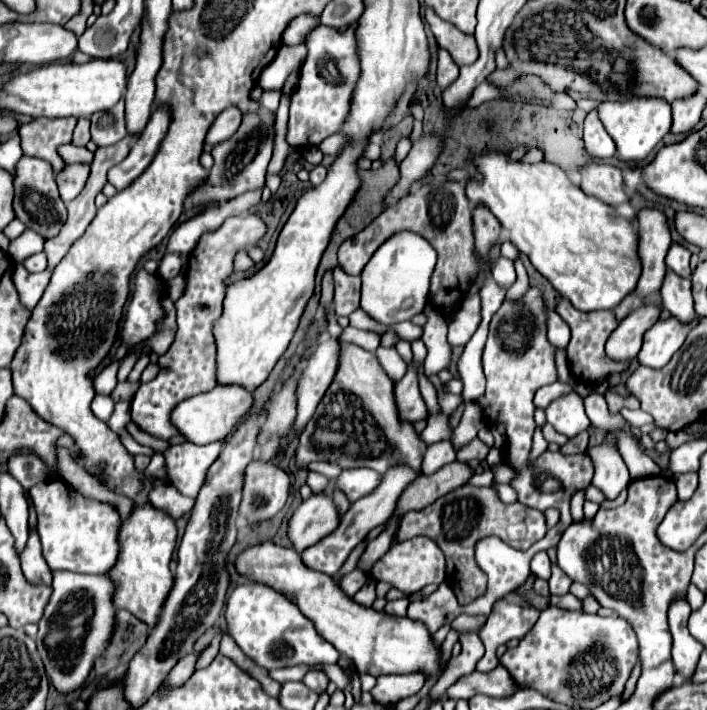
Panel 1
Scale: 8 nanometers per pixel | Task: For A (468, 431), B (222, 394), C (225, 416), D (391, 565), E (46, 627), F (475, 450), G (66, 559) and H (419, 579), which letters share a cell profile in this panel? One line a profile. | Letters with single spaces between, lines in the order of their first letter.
A
B C
D H
E
F
G

